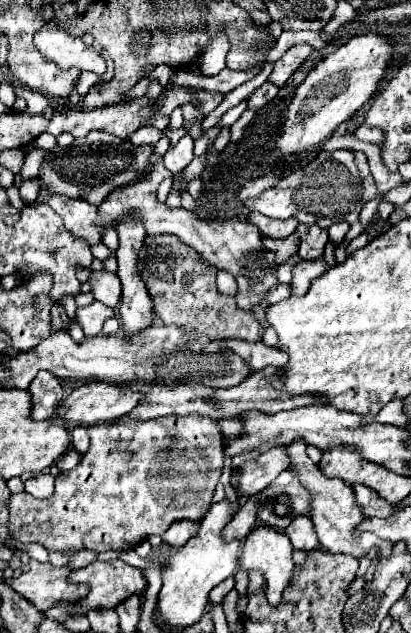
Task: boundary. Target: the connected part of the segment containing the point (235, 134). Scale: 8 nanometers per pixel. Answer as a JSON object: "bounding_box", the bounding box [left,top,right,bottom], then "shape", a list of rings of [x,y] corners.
{"bounding_box":[230,109,255,143],"shape":[[[247,109],[247,111],[239,117],[239,121],[235,121],[235,123],[230,126],[230,141],[232,143],[235,143],[241,139],[241,135],[244,135],[245,129],[249,125],[249,121],[253,119],[253,115],[255,115],[255,111]]]}

